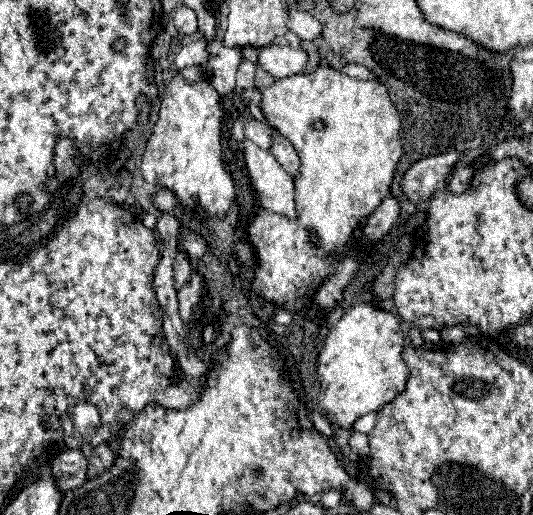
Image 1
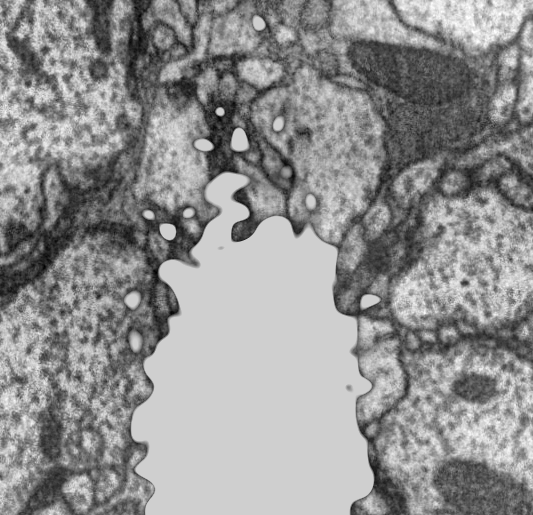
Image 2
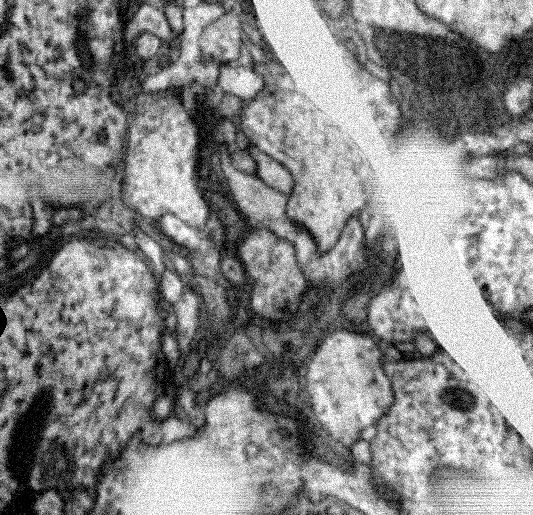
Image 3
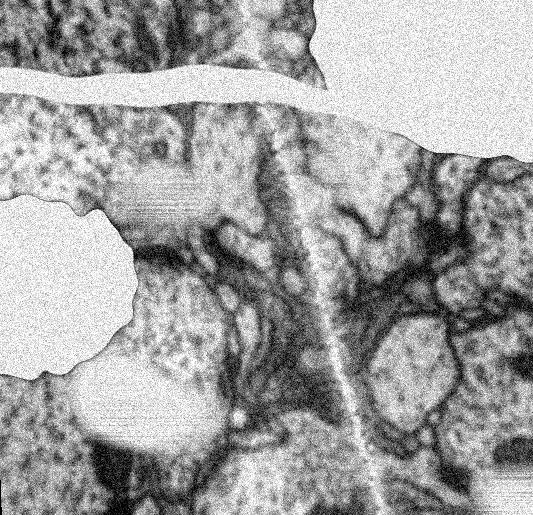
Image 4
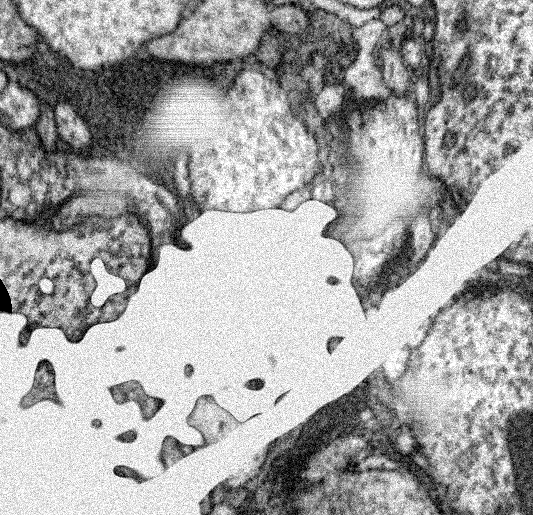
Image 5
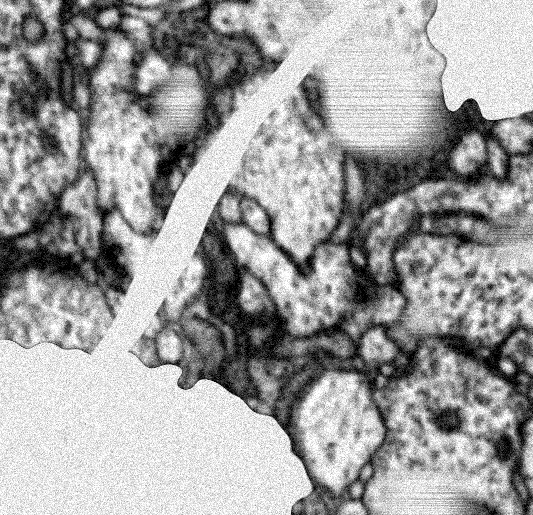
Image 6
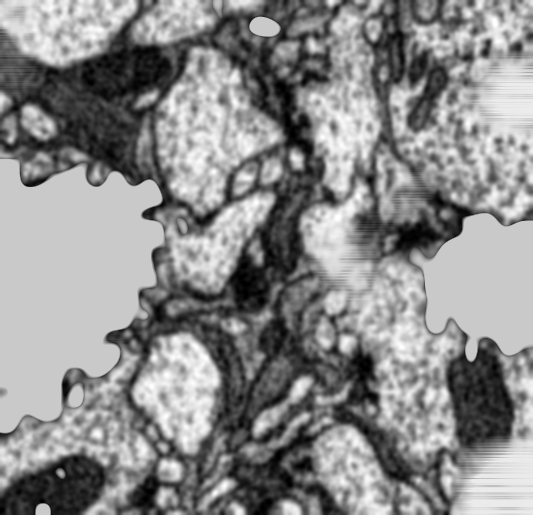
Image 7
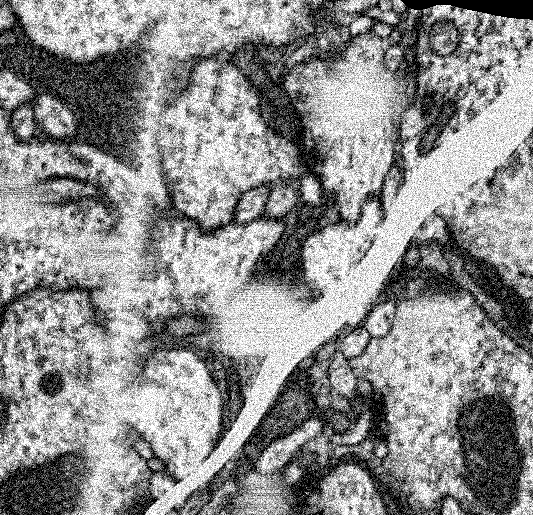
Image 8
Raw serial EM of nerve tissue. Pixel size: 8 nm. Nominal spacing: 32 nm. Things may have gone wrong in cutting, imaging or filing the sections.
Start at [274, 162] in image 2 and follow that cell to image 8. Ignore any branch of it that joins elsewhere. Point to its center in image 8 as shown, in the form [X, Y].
[250, 205]

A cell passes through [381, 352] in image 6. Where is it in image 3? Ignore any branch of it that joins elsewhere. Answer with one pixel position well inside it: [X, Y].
[504, 239]

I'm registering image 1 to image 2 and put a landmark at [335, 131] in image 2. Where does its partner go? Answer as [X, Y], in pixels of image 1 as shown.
[350, 123]

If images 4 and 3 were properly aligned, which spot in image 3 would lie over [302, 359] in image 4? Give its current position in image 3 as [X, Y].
[237, 346]

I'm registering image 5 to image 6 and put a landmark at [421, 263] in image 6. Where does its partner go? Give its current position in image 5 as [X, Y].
[123, 248]

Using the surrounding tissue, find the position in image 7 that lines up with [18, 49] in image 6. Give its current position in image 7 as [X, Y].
[441, 25]

